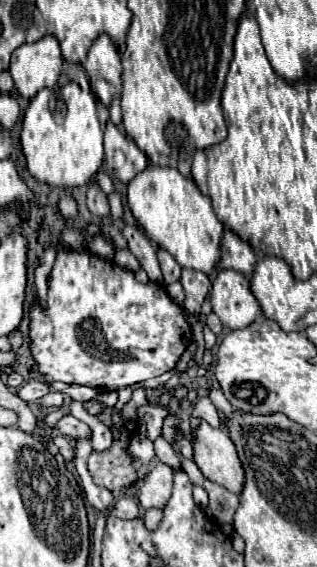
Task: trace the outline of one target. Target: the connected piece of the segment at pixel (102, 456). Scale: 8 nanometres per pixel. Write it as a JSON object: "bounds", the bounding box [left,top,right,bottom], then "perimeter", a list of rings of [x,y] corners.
{"bounds":[89,437,137,491],"perimeter":[[[123,437],[121,441],[113,441],[109,451],[91,453],[89,473],[95,481],[95,485],[115,491],[121,487],[129,487],[137,481],[137,473],[131,467],[131,459],[125,453],[127,445],[129,445],[129,439]]]}

